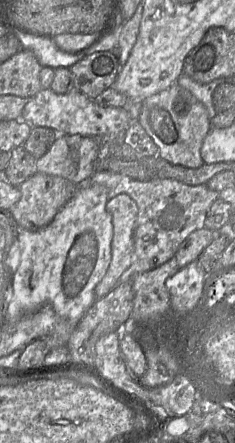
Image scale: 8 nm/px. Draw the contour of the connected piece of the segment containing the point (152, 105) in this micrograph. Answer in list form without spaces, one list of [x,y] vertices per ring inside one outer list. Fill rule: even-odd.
[[[174,83],[141,101],[138,122],[157,145],[160,158],[193,169],[204,164],[200,150],[211,129],[211,119],[205,106],[187,89]]]

